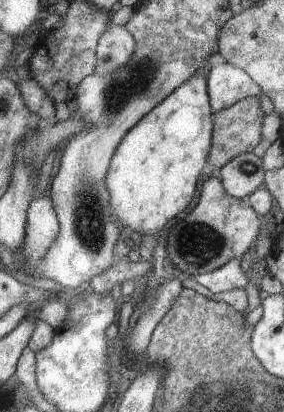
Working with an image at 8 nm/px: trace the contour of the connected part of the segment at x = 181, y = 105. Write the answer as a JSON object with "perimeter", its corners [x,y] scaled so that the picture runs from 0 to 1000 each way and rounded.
{"perimeter":[[[736,143],[665,192],[641,201],[602,231],[585,231],[567,250],[504,284],[482,306],[458,308],[444,330],[415,347],[398,383],[384,393],[384,413],[373,415],[370,454],[384,466],[387,507],[415,541],[447,563],[479,563],[500,573],[549,573],[549,561],[570,558],[570,546],[606,532],[620,517],[634,517],[662,502],[683,464],[690,464],[690,434],[704,425],[704,410],[718,396],[732,396],[732,357],[739,357],[739,328],[746,328],[746,299],[739,299],[739,255],[732,231],[732,177],[743,165]]]}

